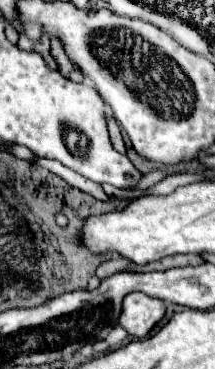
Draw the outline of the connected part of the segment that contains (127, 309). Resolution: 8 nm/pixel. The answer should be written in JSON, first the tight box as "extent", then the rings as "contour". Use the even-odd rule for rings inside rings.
{"extent":[117,293,165,339],"contour":[[[129,293],[123,299],[123,311],[117,321],[129,335],[141,339],[147,337],[147,333],[163,315],[165,315],[163,301],[143,293]]]}

